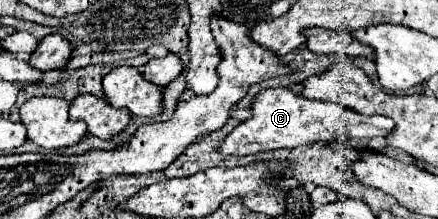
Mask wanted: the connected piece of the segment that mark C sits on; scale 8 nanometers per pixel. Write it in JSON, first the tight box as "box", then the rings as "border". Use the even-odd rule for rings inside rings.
{"box":[221,88,395,154],"border":[[[267,88],[257,94],[253,106],[253,118],[241,122],[221,144],[221,154],[259,154],[277,148],[297,148],[313,142],[333,142],[333,140],[371,140],[375,136],[387,136],[395,122],[387,116],[363,116],[349,108],[333,102],[307,100],[289,88]]]}

